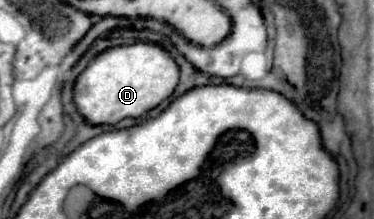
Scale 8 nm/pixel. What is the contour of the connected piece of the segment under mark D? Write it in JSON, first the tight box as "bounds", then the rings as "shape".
{"bounds":[73,43,179,125],"shape":[[[133,43],[123,47],[111,47],[99,53],[85,71],[75,81],[73,101],[79,109],[79,113],[93,125],[115,125],[125,117],[141,117],[149,109],[155,109],[161,101],[165,101],[177,87],[179,81],[179,67],[169,57],[169,53],[159,47],[157,43]]]}

